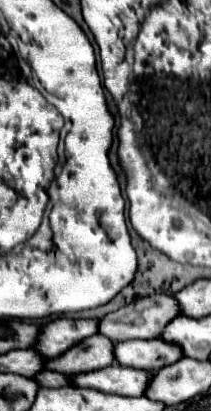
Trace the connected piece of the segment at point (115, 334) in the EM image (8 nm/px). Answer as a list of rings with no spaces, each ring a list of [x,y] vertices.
[[[156,293],[138,297],[138,301],[102,317],[98,321],[98,333],[110,341],[154,339],[174,317],[178,317],[178,303],[174,297]]]

